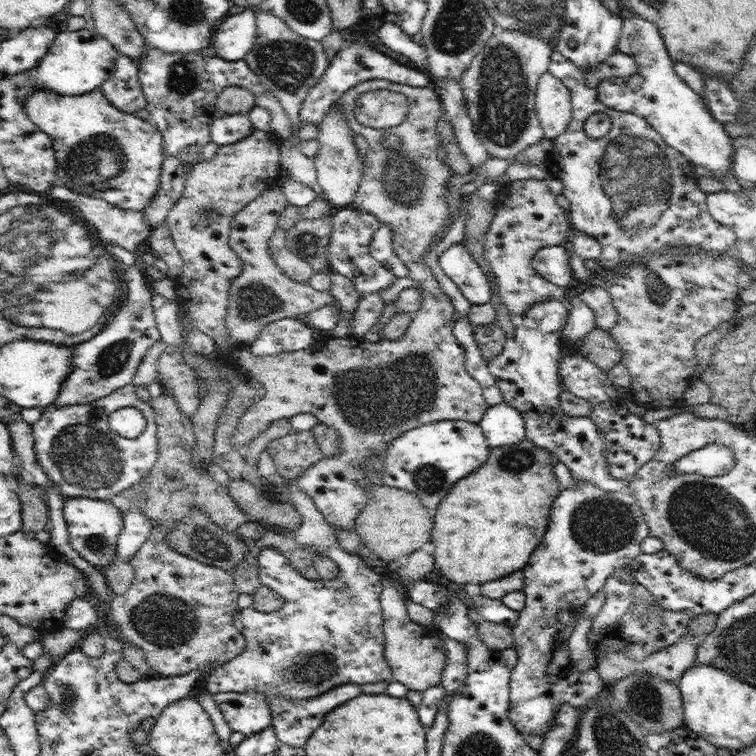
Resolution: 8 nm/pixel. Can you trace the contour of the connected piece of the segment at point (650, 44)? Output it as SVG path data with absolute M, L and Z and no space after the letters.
M626 11L617 50L634 58L639 70L626 78L605 78L596 88L598 99L610 109L638 114L656 130L666 144L684 155L694 166L708 169L716 180L729 176L732 173L730 165L734 155L733 138L728 136L722 123L714 119L706 100L674 73L673 59L670 58L658 27L653 22Z

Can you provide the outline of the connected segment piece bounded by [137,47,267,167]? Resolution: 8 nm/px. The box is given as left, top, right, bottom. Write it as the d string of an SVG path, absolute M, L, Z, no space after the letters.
M149 47L143 57L137 61L139 73L138 82L147 101L146 117L161 133L164 153L182 160L184 165L194 166L201 161L202 148L211 141L211 127L216 120L215 103L218 96L228 86L238 86L250 90L255 97L266 93L257 74L246 64L244 59L228 61L213 54L211 50L189 52L188 54L168 53L159 48Z

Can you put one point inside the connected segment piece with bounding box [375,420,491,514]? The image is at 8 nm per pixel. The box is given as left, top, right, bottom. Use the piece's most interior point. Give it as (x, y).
(428, 460)

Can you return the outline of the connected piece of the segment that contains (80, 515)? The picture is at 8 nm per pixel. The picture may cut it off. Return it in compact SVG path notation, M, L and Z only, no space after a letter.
M65 498L63 517L67 522L69 543L90 566L108 567L117 556L117 538L123 527L123 515L114 504L96 498Z

